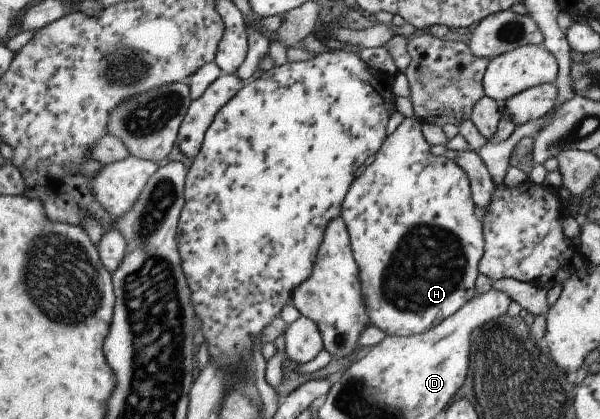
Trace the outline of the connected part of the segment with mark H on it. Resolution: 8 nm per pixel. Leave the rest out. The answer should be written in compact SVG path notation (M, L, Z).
M413 117L404 118L391 134L383 140L381 148L375 154L375 160L363 170L359 178L354 178L342 201L341 216L345 222L345 229L350 241L350 250L360 275L360 289L366 313L372 326L377 327L385 335L409 337L430 330L443 319L450 317L459 310L469 298L475 294L473 281L478 274L477 263L483 254L483 226L473 200L471 200L471 186L465 176L465 170L459 168L453 160L445 156L436 156L429 151L429 144L421 134L421 124Z

